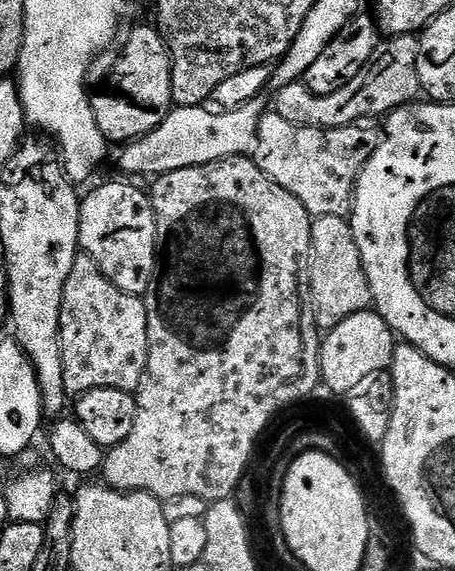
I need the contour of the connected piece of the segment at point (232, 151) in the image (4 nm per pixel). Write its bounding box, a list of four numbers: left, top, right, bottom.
[118,96,268,176]

